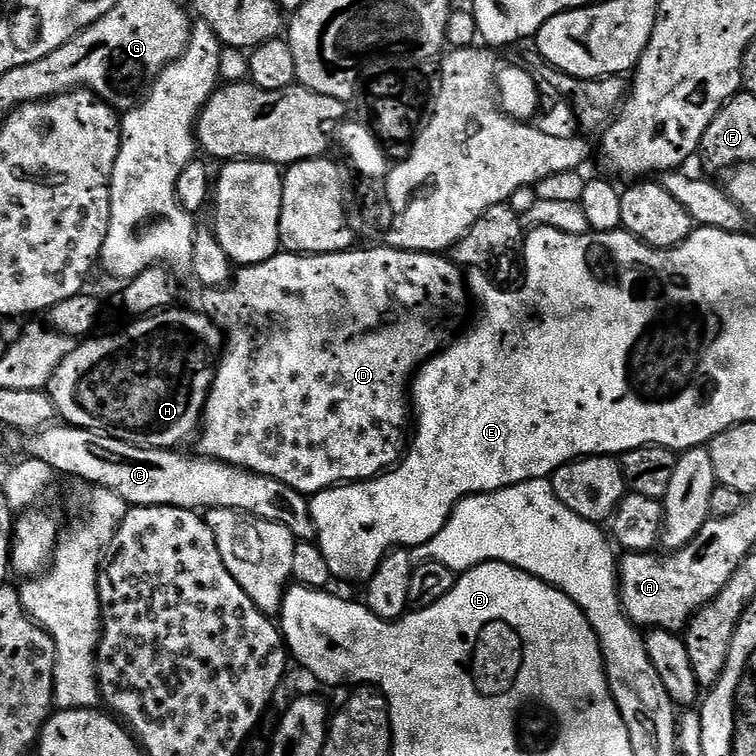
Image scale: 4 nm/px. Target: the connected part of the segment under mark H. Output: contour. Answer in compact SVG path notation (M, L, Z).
M173 306L162 312L154 312L150 316L142 316L133 319L132 324L125 326L121 332L116 332L113 336L96 336L84 338L77 343L74 350L70 350L70 354L66 354L66 358L62 358L62 362L58 366L58 370L54 370L54 374L50 378L46 389L48 397L54 402L59 419L63 423L74 428L85 428L91 432L100 432L103 436L113 436L127 444L133 444L139 448L167 448L175 449L176 444L180 444L183 440L188 440L197 435L198 429L202 424L202 413L204 407L208 404L208 395L212 389L212 383L216 377L216 366L220 363L220 358L226 343L226 337L222 331L221 325L217 324L213 317L205 314L203 311L183 312L179 306Z

